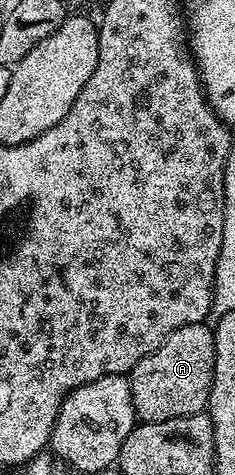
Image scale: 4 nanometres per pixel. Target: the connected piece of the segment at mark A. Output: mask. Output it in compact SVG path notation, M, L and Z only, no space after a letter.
M208 322L183 325L168 335L143 361L128 372L131 401L138 420L143 423L171 421L171 417L202 414L209 406L209 394L215 373L215 337Z

